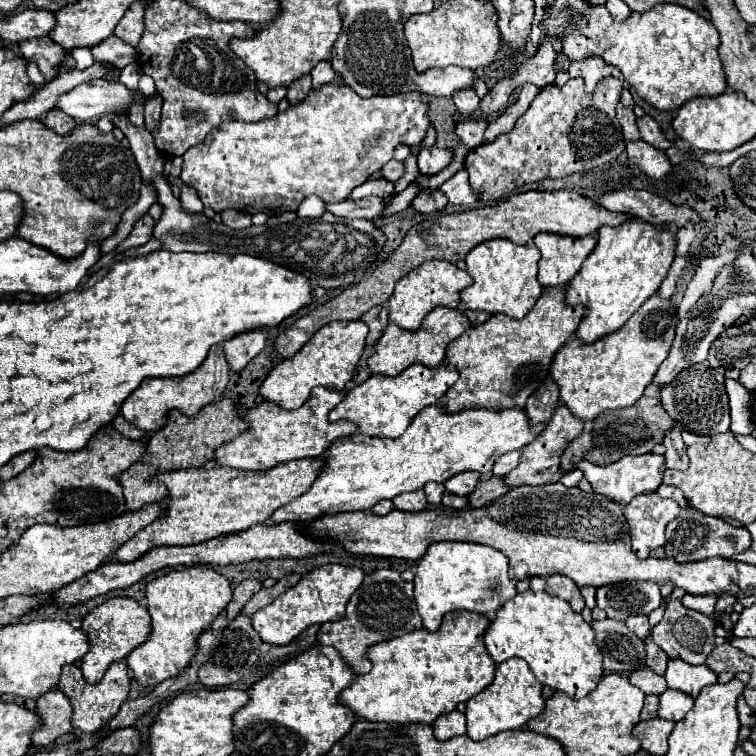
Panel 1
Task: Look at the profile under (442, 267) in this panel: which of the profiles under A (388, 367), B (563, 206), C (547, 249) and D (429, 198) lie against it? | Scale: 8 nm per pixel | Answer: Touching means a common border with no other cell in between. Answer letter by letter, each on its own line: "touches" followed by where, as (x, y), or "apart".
A: touches (424, 317)
B: touches (413, 269)
C: apart
D: apart

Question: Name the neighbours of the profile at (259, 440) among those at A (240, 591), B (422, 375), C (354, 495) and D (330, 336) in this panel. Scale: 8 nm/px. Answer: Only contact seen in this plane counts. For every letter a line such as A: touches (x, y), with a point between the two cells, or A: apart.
A: apart
B: touches (342, 419)
C: touches (339, 439)
D: touches (306, 400)

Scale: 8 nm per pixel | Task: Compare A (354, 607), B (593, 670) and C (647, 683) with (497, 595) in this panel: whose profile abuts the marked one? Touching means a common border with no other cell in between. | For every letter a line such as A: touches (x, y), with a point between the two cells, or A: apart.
A: touches (416, 605)
B: touches (503, 605)
C: apart

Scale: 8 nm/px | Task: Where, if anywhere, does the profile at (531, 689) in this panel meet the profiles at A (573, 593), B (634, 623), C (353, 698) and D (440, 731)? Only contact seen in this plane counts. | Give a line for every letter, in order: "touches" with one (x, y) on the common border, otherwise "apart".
A: apart
B: apart
C: touches (486, 686)
D: touches (465, 723)

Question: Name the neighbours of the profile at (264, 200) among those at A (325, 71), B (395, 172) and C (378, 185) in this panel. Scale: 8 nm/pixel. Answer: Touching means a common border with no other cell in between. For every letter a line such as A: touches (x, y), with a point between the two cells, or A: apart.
A: touches (323, 85)
B: touches (384, 165)
C: touches (362, 183)

